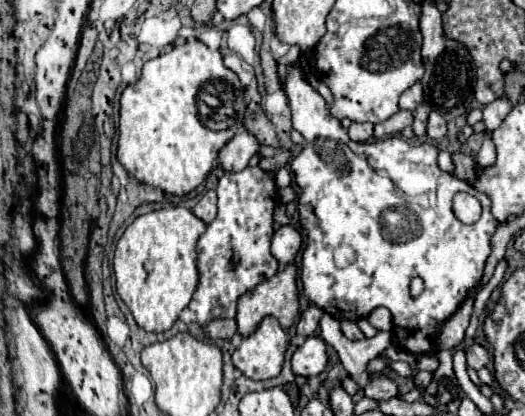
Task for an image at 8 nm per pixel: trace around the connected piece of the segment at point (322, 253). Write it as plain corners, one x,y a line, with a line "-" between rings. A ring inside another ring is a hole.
298,62
288,64
284,70
284,90
290,100
292,126
302,132
306,142
302,152
290,162
294,180
302,188
298,212
300,224
306,230
306,248
302,252
300,268
304,294
336,320
360,320
374,308
384,306
392,312
392,330
402,350
410,354
436,352
440,326
458,312
468,292
482,280
484,264
490,256
490,236
498,224
490,214
490,198
480,194
466,180
442,172
436,164
438,148
434,144
412,144
402,136
388,136
374,142
352,142
348,132
330,114
324,98
302,76
-
458,192
472,194
480,200
482,216
478,222
464,224
456,218
452,210
452,198
-
344,244
354,250
354,262
350,262
346,268
340,268
334,260
334,250
-
412,276
420,276
424,280
424,292
418,298
410,296

